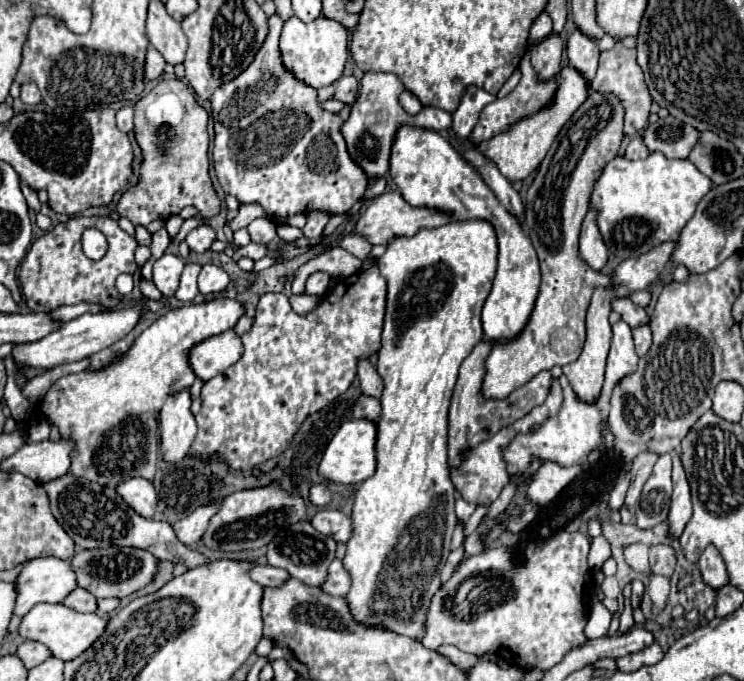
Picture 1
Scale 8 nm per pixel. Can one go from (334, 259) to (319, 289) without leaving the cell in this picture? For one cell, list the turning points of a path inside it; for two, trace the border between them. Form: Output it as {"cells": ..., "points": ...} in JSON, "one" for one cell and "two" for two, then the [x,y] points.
{"cells":"two","points":[[304,293],[306,281],[311,277],[311,274],[315,274],[315,272],[327,273],[329,274],[329,276],[333,277],[333,280]]}

